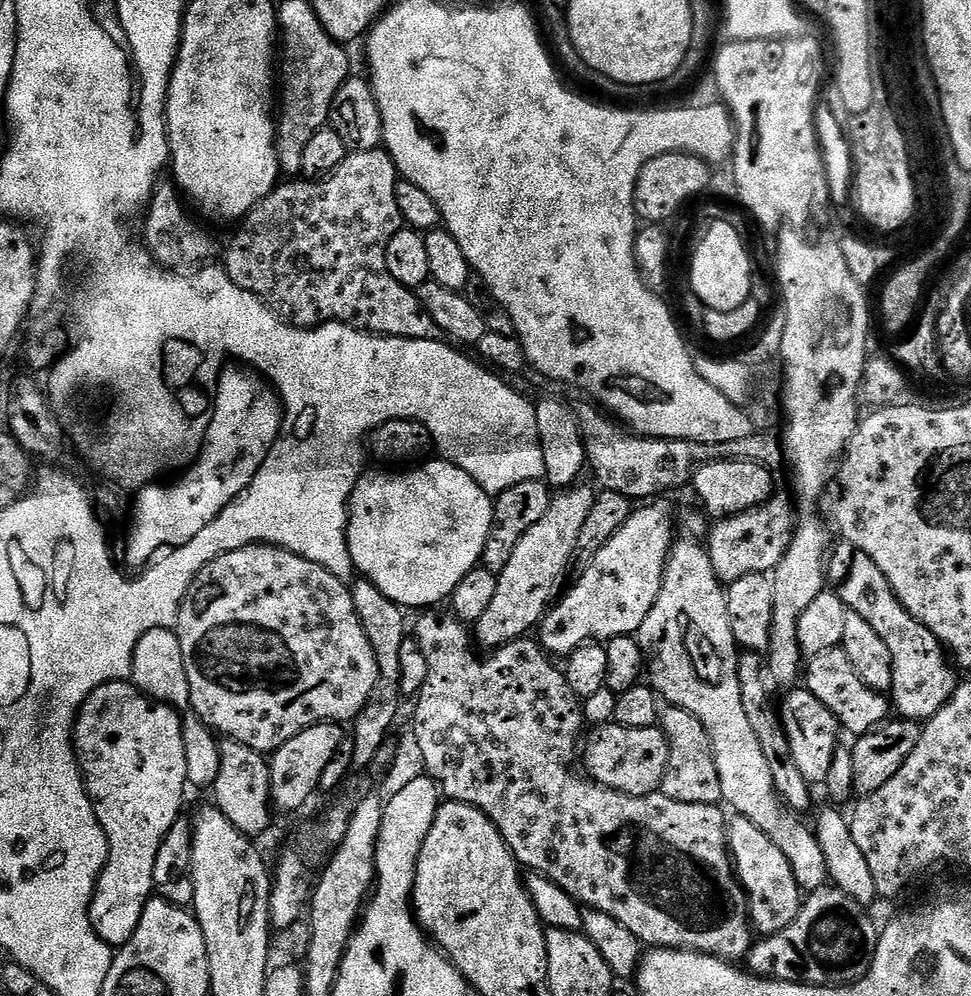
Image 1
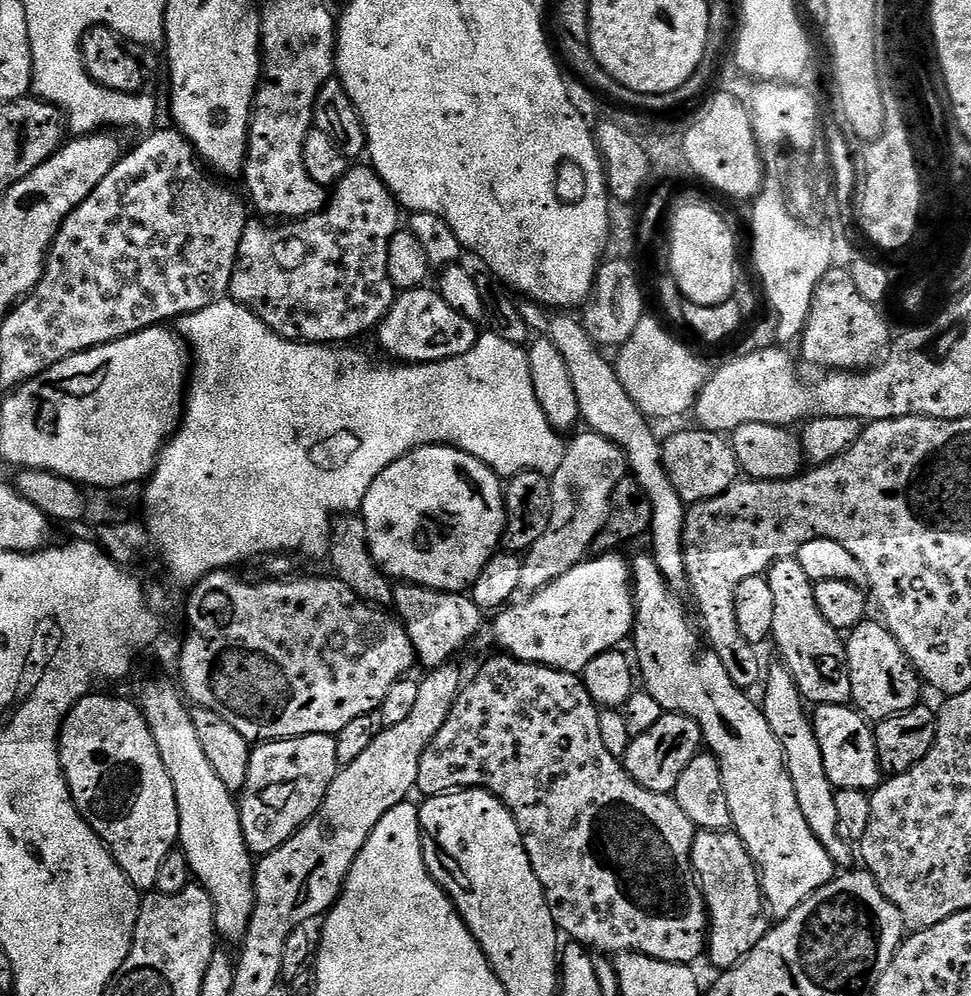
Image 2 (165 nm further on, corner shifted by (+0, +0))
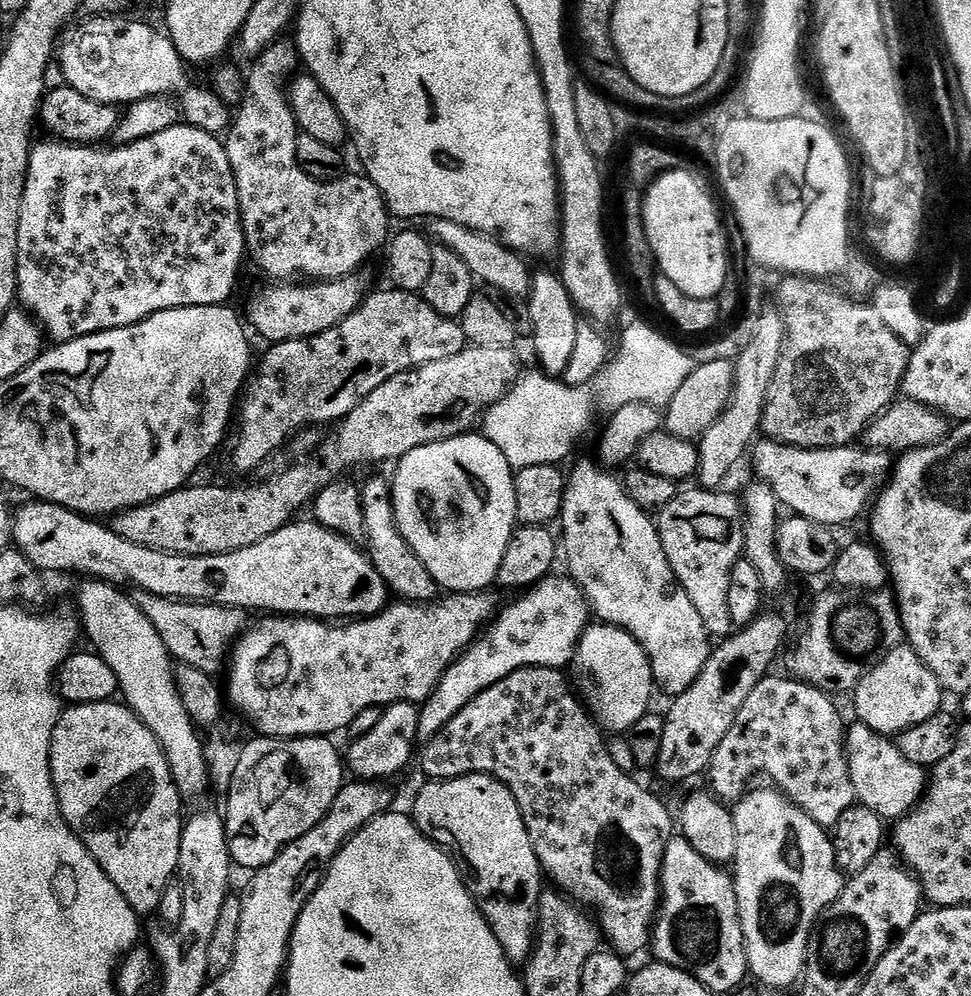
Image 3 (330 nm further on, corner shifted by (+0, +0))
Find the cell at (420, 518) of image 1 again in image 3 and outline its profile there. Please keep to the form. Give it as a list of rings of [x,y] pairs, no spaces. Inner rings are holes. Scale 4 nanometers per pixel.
[[[465,434],[446,442],[418,446],[418,450],[410,450],[410,454],[403,456],[395,468],[390,483],[396,524],[434,582],[448,594],[491,589],[496,584],[498,566],[502,566],[502,558],[506,558],[506,546],[510,546],[512,534],[518,527],[518,498],[514,498],[516,477],[510,462],[506,462],[506,454],[483,434]]]

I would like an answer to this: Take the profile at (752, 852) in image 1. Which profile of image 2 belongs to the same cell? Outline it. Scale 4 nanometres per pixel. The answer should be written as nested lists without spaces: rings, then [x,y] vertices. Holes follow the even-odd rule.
[[[700,830],[692,847],[692,870],[708,907],[707,959],[712,959],[716,970],[732,968],[762,942],[770,927],[770,913],[760,889],[760,869],[735,831]]]

